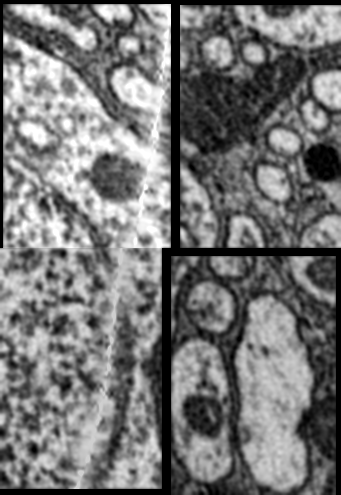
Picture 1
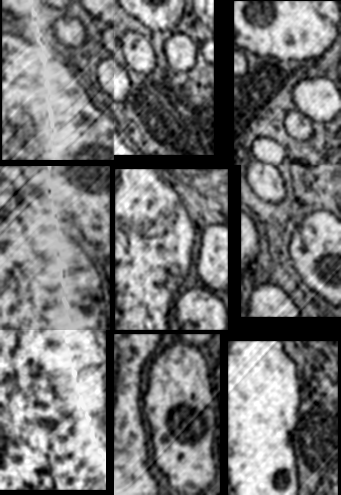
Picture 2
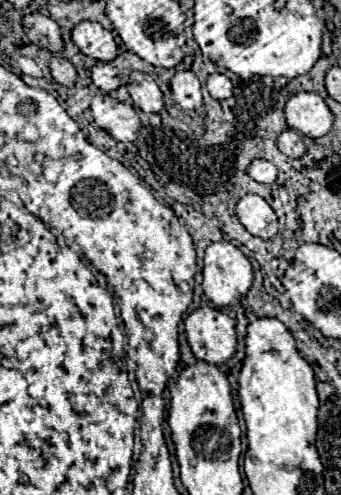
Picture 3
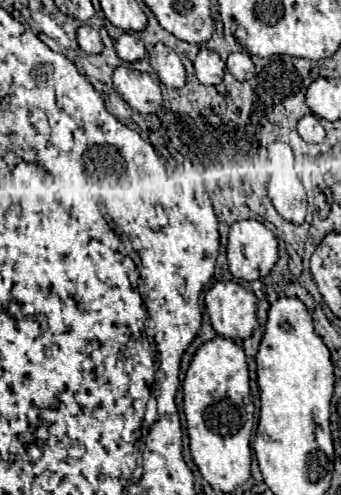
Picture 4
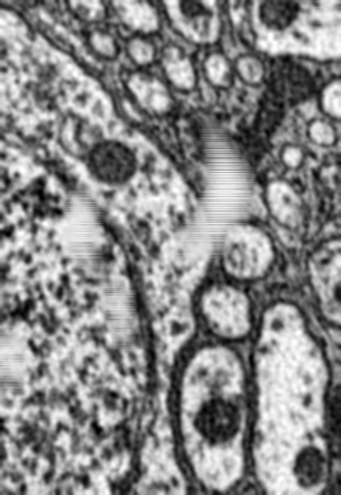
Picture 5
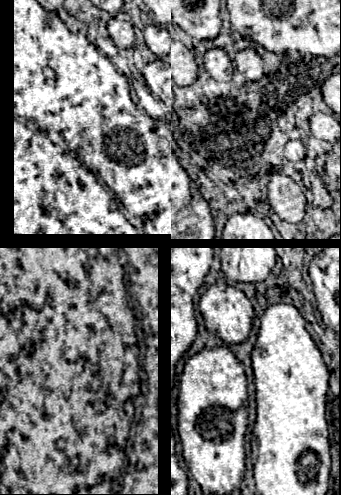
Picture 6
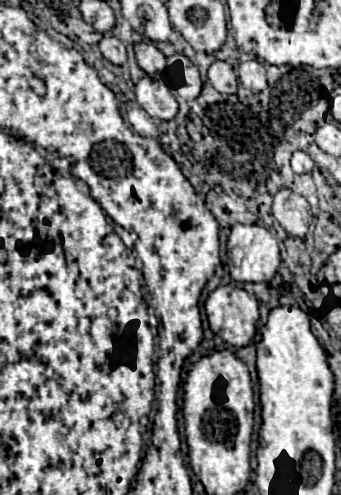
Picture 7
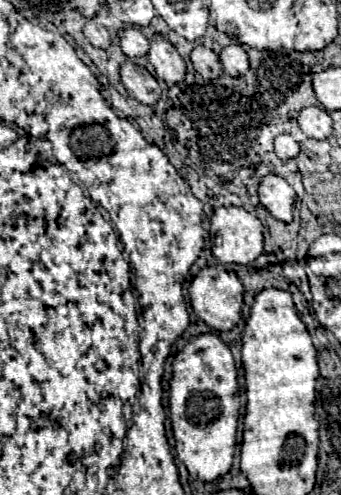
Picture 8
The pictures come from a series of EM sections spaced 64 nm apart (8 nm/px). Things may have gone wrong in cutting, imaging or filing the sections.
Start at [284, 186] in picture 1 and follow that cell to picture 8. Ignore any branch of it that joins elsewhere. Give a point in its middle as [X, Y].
[276, 193]

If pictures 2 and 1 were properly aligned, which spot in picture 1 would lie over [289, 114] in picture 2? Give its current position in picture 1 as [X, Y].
[310, 108]

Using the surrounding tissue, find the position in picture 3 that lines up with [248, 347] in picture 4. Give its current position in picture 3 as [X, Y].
[233, 372]

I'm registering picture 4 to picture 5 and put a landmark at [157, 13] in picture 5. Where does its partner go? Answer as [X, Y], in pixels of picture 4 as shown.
[149, 13]

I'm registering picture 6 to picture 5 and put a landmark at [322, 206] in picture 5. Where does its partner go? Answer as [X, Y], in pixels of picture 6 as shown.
[320, 197]

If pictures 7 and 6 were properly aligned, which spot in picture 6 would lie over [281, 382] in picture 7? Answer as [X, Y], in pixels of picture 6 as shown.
[278, 382]

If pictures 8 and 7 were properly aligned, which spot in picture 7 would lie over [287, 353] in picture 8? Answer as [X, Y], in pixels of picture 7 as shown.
[305, 373]

